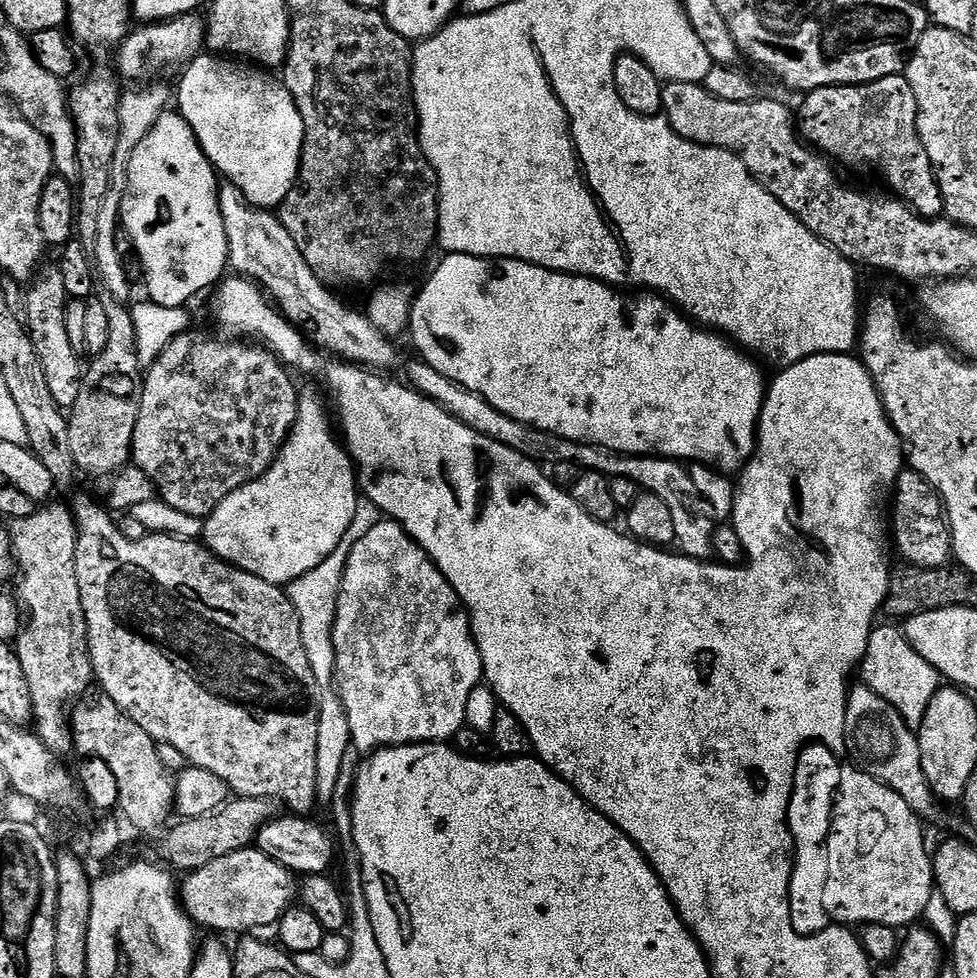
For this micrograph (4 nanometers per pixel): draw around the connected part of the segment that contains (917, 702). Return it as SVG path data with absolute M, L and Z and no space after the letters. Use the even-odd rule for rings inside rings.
M882 624L873 629L868 639L867 653L860 664L861 674L865 687L886 698L913 728L920 726L934 694L939 692L942 684L939 672L915 652L903 631L898 626L882 626Z

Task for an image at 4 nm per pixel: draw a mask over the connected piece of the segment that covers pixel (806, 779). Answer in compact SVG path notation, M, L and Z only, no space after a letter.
M813 742L800 751L795 768L795 786L788 807L788 829L792 836L793 865L788 896L790 898L791 925L800 937L817 936L831 927L832 921L823 905L827 875L830 874L828 848L829 830L836 794L841 786L843 763L836 758L829 745Z

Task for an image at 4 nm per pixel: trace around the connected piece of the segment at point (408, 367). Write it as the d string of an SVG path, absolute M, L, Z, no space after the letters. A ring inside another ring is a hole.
M227 182L220 184L220 209L226 226L228 263L231 271L236 271L233 273L237 277L253 280L260 285L269 301L275 304L284 313L284 317L292 321L317 349L349 364L358 364L381 374L395 373L395 368L401 367L399 375L415 392L420 392L445 408L454 418L458 418L458 422L462 422L462 426L470 426L470 430L478 430L478 434L486 434L486 438L502 442L502 446L510 446L510 450L518 450L518 454L530 458L536 464L553 466L558 463L574 463L585 472L597 472L609 478L630 478L644 492L653 492L666 502L666 506L670 506L670 514L674 518L675 547L683 555L702 561L707 561L713 555L717 525L703 496L700 495L698 486L694 486L691 471L681 461L666 460L663 456L622 456L618 452L608 452L593 444L579 444L543 432L526 422L510 418L510 414L502 414L502 410L494 410L494 406L490 406L486 398L466 390L458 382L450 382L446 374L438 374L434 366L419 358L413 358L404 364L403 358L396 356L395 350L392 349L393 341L374 326L371 318L363 311L355 312L350 305L343 304L336 297L339 295L333 289L327 288L314 274L314 270L306 266L302 250L298 250L294 238L290 238L286 226L282 226L279 215L273 214L267 208L255 208L242 194L242 190L238 190L238 186Z

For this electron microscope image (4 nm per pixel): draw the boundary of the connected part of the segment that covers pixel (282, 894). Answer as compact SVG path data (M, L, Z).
M253 846L234 850L226 858L214 858L214 862L187 873L179 881L178 899L192 923L201 929L213 928L216 934L252 934L257 931L255 928L279 925L282 914L297 903L298 880L289 868Z

